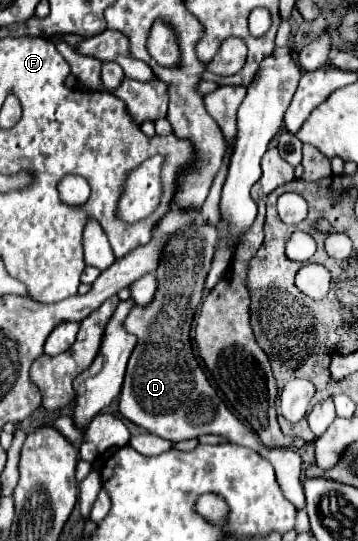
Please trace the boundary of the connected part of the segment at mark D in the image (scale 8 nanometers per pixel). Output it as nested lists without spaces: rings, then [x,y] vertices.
[[[193,222],[189,228],[169,234],[157,266],[155,298],[145,308],[135,304],[125,320],[125,328],[139,340],[127,364],[127,374],[119,396],[119,412],[133,424],[165,440],[171,440],[173,444],[197,438],[201,434],[219,434],[239,446],[255,448],[265,460],[273,464],[277,482],[285,498],[293,502],[297,510],[301,510],[305,508],[305,494],[301,486],[299,452],[293,448],[263,446],[259,436],[255,432],[249,432],[245,424],[223,404],[193,354],[193,316],[199,302],[203,300],[205,278],[213,262],[217,240],[217,226],[203,222]]]

